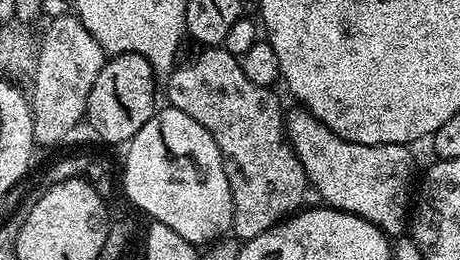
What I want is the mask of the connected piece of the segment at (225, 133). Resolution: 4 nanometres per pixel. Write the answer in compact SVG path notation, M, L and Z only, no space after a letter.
M207 47L199 52L203 53L197 54L188 65L180 64L172 69L171 76L166 78L166 104L177 111L185 111L189 119L197 119L197 123L213 135L213 143L217 143L223 156L229 191L233 195L231 227L234 236L240 242L257 239L257 235L265 235L265 231L287 220L302 206L302 195L309 185L305 167L294 153L291 142L285 139L285 109L275 98L276 90L253 83L253 79L245 75L240 58L236 54L234 57L227 47Z

